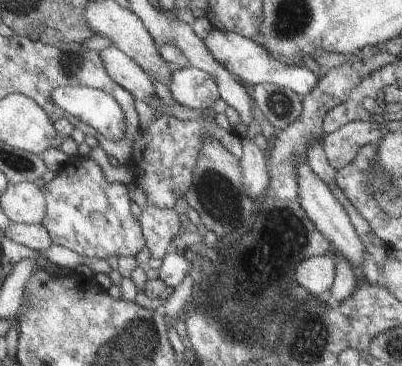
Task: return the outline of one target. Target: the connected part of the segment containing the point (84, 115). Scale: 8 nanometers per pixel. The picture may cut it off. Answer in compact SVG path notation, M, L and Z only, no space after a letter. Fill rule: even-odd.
M55 87L51 102L65 114L89 124L111 142L119 142L125 134L121 107L102 90L88 87Z

